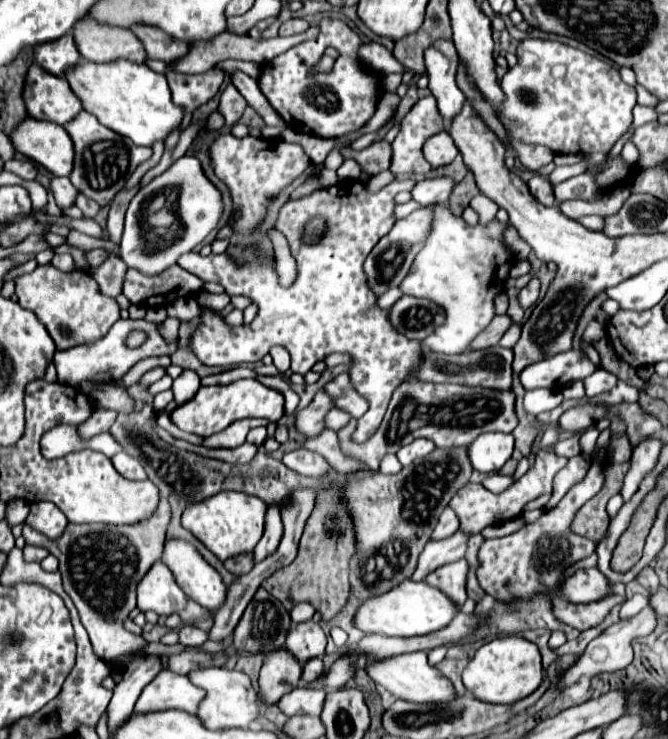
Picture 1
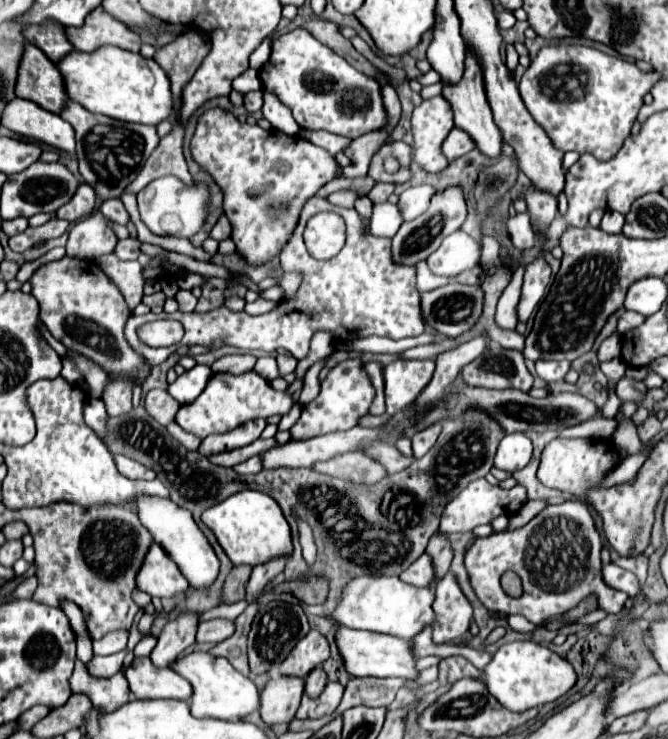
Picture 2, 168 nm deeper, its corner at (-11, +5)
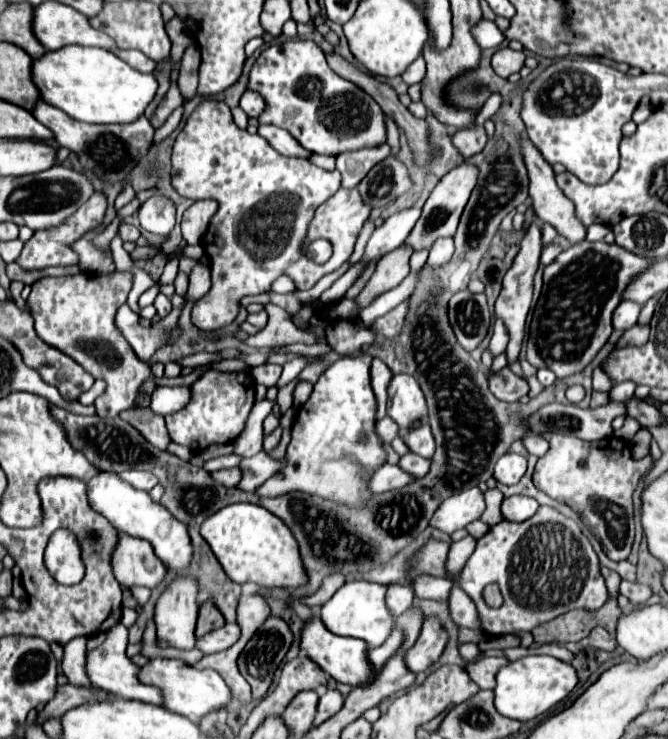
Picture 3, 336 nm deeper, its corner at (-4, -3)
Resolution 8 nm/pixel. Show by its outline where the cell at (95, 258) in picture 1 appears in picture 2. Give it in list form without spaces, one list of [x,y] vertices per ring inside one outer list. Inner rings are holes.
[[[135,238],[119,240],[113,254],[119,260],[137,260],[137,256],[139,256],[139,240],[135,240]]]

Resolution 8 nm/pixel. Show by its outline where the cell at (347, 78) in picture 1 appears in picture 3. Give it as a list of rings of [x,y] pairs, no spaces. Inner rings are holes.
[[[312,40],[276,42],[262,50],[250,70],[248,88],[266,98],[266,110],[258,122],[288,130],[312,154],[338,156],[386,142],[380,106],[356,84],[336,76],[326,64],[324,52]]]

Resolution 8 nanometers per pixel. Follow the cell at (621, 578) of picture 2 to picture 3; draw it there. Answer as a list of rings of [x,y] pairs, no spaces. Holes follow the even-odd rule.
[[[622,582],[620,584],[620,594],[624,594],[628,600],[630,600],[630,604],[642,604],[642,602],[646,602],[650,596],[652,596],[652,588],[650,586],[646,586],[646,584],[638,584],[638,582]]]

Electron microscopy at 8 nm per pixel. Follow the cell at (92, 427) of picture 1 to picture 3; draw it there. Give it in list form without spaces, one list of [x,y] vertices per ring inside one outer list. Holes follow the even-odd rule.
[[[130,272],[42,278],[32,284],[32,292],[26,300],[36,334],[46,344],[74,358],[94,378],[106,380],[106,392],[94,402],[100,418],[116,418],[120,412],[132,408],[138,388],[152,376],[150,366],[136,358],[132,346],[114,324],[116,312],[126,302],[130,288]]]

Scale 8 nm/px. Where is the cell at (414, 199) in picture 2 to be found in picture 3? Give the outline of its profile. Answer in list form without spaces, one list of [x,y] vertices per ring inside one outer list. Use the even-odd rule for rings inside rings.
[[[406,208],[406,210],[400,210],[394,216],[390,216],[380,228],[376,228],[368,240],[364,256],[362,256],[362,272],[368,268],[368,264],[374,258],[380,258],[380,256],[392,252],[394,248],[398,248],[408,238],[408,234],[414,228],[418,218],[420,218],[418,208]]]

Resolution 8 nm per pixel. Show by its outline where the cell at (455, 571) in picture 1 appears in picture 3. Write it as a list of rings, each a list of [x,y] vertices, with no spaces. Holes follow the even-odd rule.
[[[428,618],[422,626],[418,640],[404,654],[404,662],[408,670],[418,674],[430,668],[440,658],[444,646],[446,646],[446,632],[442,630],[440,620]]]

